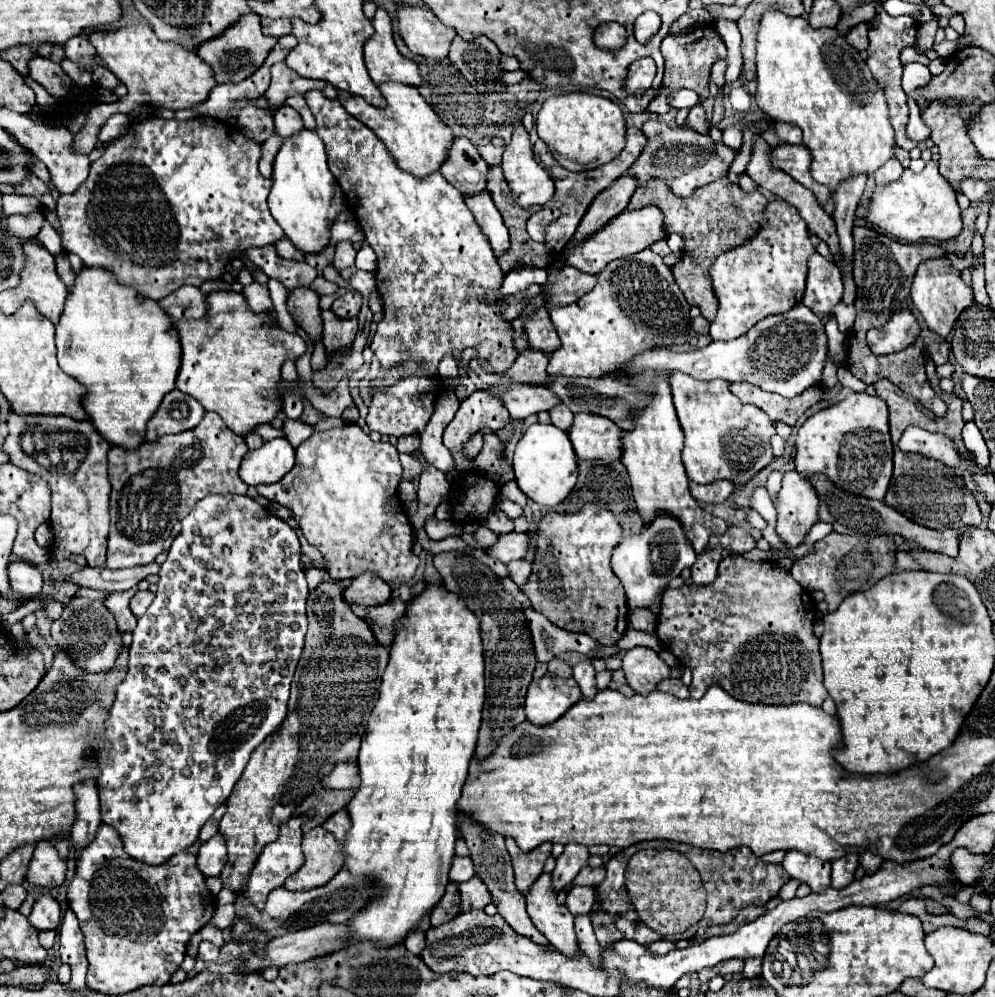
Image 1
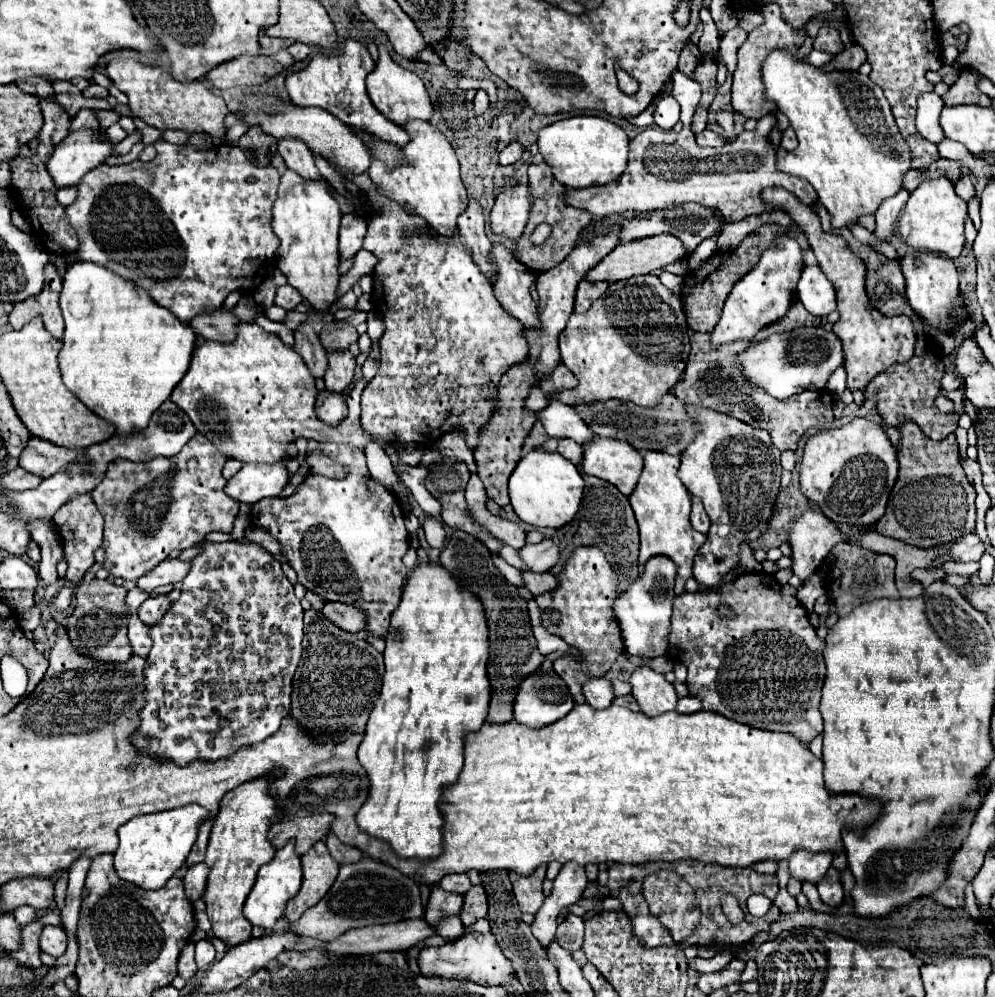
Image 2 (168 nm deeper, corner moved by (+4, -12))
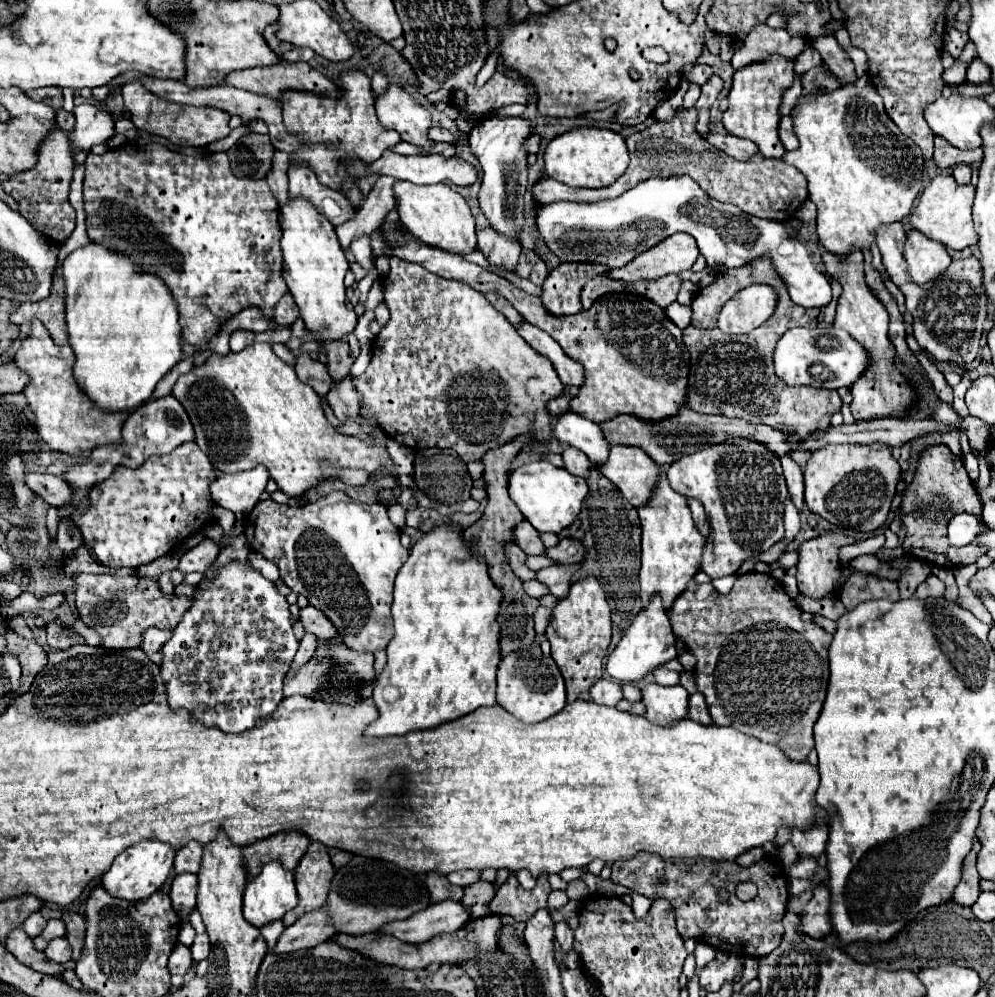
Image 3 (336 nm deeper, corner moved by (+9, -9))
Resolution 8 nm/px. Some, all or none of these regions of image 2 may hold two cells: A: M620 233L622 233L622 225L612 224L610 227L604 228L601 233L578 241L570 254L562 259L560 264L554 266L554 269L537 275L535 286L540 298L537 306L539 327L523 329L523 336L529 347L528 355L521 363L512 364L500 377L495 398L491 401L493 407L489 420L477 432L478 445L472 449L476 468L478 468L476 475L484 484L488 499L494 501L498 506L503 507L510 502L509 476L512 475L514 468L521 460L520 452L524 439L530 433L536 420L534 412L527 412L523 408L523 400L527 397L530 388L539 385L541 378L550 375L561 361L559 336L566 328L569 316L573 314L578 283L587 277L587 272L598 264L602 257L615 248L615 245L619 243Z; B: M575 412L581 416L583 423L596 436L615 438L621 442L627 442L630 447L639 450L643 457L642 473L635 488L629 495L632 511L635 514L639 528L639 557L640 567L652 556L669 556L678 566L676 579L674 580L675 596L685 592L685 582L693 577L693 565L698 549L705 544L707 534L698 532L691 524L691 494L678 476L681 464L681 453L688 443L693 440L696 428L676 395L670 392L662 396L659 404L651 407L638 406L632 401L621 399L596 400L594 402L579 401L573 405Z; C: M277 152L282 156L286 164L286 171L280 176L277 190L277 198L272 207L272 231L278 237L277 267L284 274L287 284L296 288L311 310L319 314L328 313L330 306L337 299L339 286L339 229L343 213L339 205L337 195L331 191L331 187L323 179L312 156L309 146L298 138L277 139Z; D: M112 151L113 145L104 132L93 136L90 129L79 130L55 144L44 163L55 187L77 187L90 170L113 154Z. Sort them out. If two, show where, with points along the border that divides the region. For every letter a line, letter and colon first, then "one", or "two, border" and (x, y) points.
A: one
B: two, border (642, 453), (648, 449), (655, 449), (680, 455)
C: two, border (287, 169), (296, 171), (306, 179), (322, 179)
D: one

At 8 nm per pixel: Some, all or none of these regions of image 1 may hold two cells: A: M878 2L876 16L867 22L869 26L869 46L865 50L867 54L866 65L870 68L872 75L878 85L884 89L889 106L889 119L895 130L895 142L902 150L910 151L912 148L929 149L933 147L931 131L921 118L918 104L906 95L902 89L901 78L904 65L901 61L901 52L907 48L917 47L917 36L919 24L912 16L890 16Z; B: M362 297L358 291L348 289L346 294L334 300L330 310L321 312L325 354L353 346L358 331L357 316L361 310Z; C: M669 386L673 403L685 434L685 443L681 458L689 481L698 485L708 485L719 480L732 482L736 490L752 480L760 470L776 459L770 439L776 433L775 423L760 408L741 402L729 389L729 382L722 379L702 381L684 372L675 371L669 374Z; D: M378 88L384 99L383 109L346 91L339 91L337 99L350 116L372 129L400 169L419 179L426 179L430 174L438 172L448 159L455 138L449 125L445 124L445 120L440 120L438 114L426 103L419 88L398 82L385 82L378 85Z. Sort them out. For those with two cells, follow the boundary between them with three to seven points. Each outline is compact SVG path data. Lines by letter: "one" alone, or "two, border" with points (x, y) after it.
A: two, border (908, 96), (909, 112), (905, 133), (914, 141), (928, 139)
B: two, border (331, 309), (341, 319), (356, 317)
C: one
D: one

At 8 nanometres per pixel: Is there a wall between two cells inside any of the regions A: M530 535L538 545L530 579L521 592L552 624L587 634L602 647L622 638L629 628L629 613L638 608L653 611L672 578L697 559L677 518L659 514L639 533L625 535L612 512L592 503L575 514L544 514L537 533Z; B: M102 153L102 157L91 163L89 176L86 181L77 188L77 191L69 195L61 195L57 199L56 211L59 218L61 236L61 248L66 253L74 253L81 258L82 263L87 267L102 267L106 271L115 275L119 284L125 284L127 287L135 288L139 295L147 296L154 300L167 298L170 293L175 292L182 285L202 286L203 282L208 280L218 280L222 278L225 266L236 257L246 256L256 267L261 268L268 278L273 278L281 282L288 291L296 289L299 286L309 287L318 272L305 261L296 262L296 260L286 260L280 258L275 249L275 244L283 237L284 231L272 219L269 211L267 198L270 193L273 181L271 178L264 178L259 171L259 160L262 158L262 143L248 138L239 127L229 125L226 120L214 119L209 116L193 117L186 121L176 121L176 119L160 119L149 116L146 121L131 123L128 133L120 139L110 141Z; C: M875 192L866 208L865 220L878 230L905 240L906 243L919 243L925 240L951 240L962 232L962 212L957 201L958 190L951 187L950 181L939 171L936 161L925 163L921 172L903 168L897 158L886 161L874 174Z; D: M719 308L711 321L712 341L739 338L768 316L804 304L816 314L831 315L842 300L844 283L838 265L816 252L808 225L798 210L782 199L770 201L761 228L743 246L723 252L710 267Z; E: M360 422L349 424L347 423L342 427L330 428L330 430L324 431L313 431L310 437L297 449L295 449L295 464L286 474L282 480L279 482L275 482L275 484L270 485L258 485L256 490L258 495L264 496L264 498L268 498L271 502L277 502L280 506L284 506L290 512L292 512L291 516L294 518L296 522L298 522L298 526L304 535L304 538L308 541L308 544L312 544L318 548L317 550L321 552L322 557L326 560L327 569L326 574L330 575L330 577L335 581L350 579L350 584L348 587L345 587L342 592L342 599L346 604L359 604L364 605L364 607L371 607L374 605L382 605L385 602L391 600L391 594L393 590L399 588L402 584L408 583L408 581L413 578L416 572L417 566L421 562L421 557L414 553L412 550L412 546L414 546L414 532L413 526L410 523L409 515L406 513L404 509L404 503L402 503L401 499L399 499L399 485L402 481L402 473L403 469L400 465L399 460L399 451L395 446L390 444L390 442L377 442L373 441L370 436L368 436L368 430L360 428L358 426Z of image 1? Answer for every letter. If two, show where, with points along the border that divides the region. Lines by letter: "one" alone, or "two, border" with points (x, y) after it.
A: two, border (625, 535), (612, 550), (610, 567), (623, 587), (626, 598), (625, 602), (629, 612)
B: two, border (273, 245), (252, 247), (245, 254)
C: two, border (905, 169), (897, 179), (884, 186), (876, 186)
D: two, border (815, 251), (807, 259), (807, 271), (801, 302)
E: two, border (350, 579), (363, 571), (370, 571), (383, 580), (392, 590)

